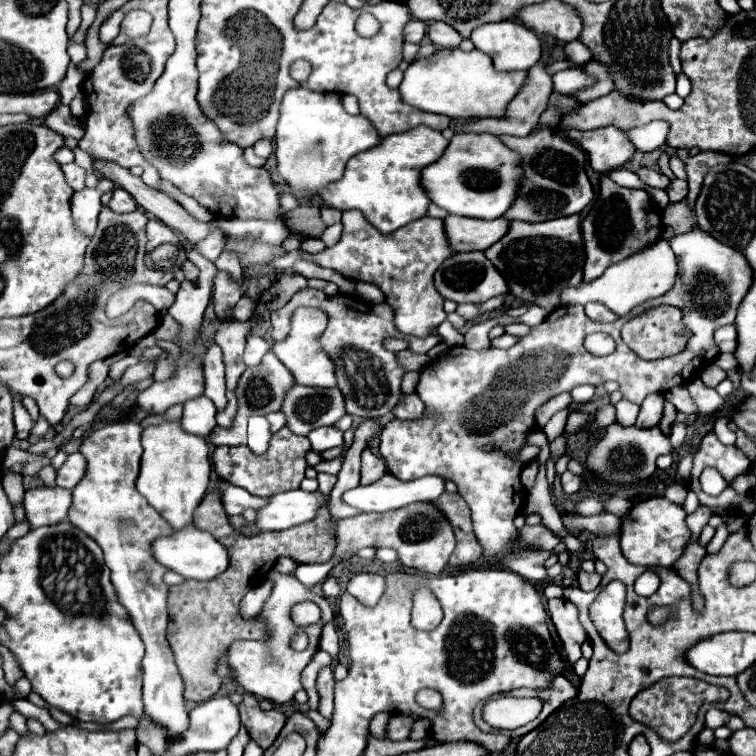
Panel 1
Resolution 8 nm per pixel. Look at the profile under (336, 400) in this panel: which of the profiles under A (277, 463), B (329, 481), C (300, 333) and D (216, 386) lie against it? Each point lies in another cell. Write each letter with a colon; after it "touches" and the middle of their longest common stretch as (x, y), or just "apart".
A: touches (294, 432)
B: apart
C: touches (314, 387)
D: apart

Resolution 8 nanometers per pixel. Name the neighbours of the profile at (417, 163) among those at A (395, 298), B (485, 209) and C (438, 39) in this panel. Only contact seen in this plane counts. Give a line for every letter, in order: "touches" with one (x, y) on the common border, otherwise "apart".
A: touches (376, 227)
B: touches (429, 165)
C: apart

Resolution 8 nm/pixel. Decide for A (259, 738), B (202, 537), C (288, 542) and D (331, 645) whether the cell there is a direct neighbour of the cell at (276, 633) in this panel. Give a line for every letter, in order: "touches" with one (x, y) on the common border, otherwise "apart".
A: touches (251, 693)
B: apart
C: touches (248, 638)
D: touches (321, 632)

